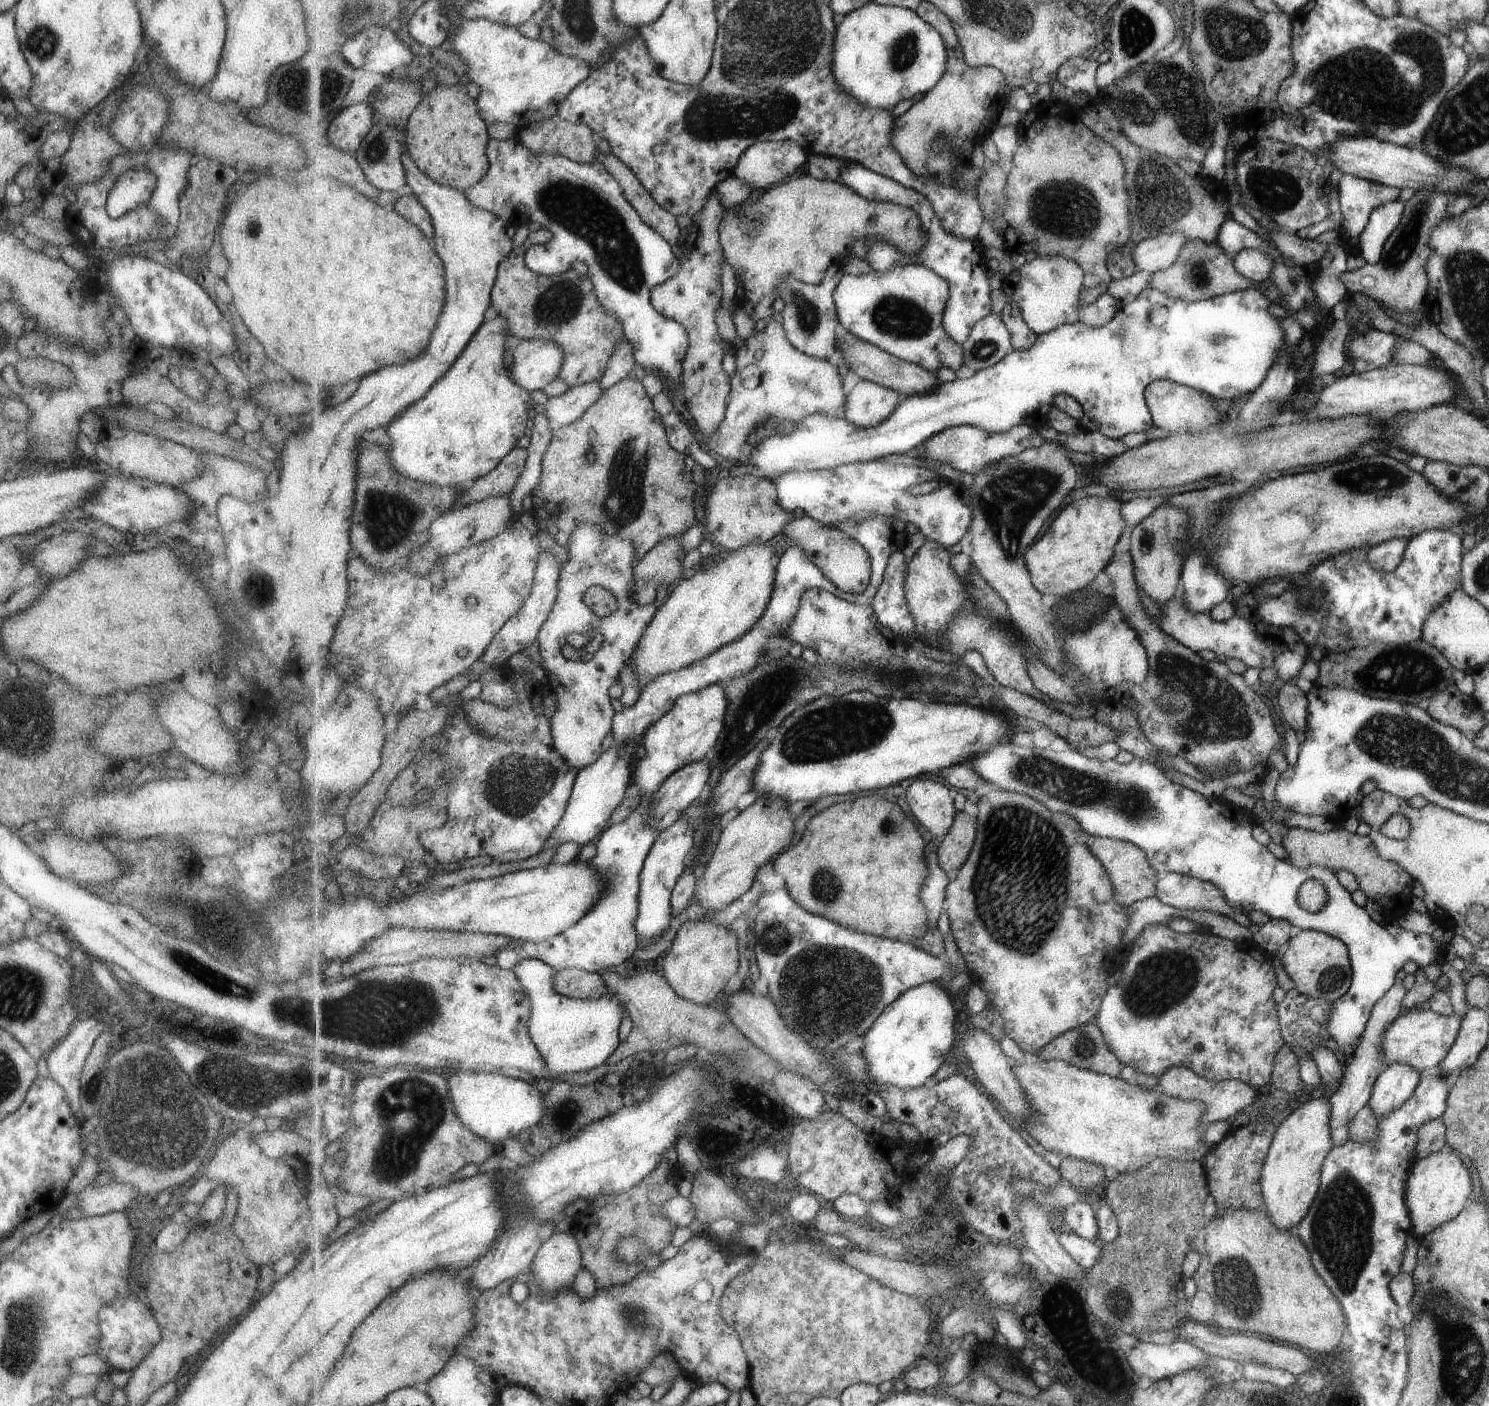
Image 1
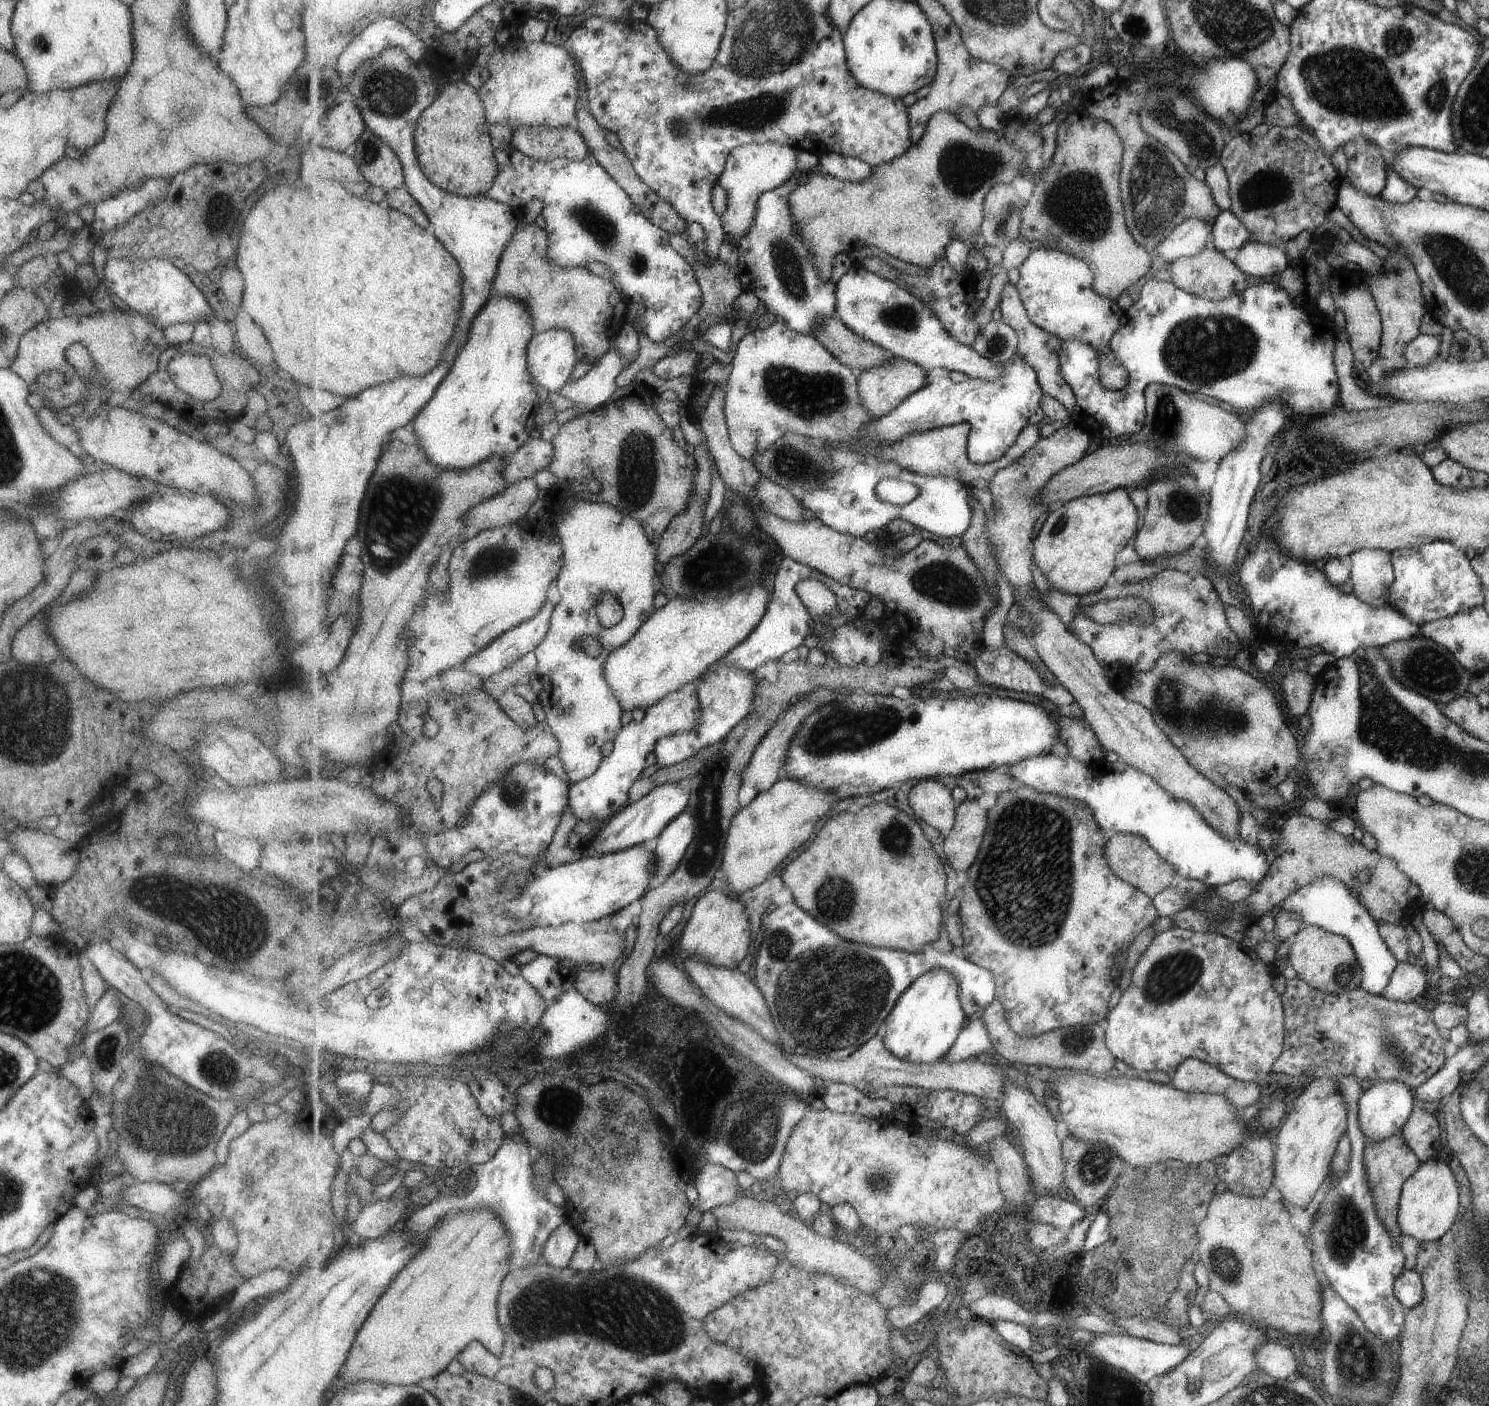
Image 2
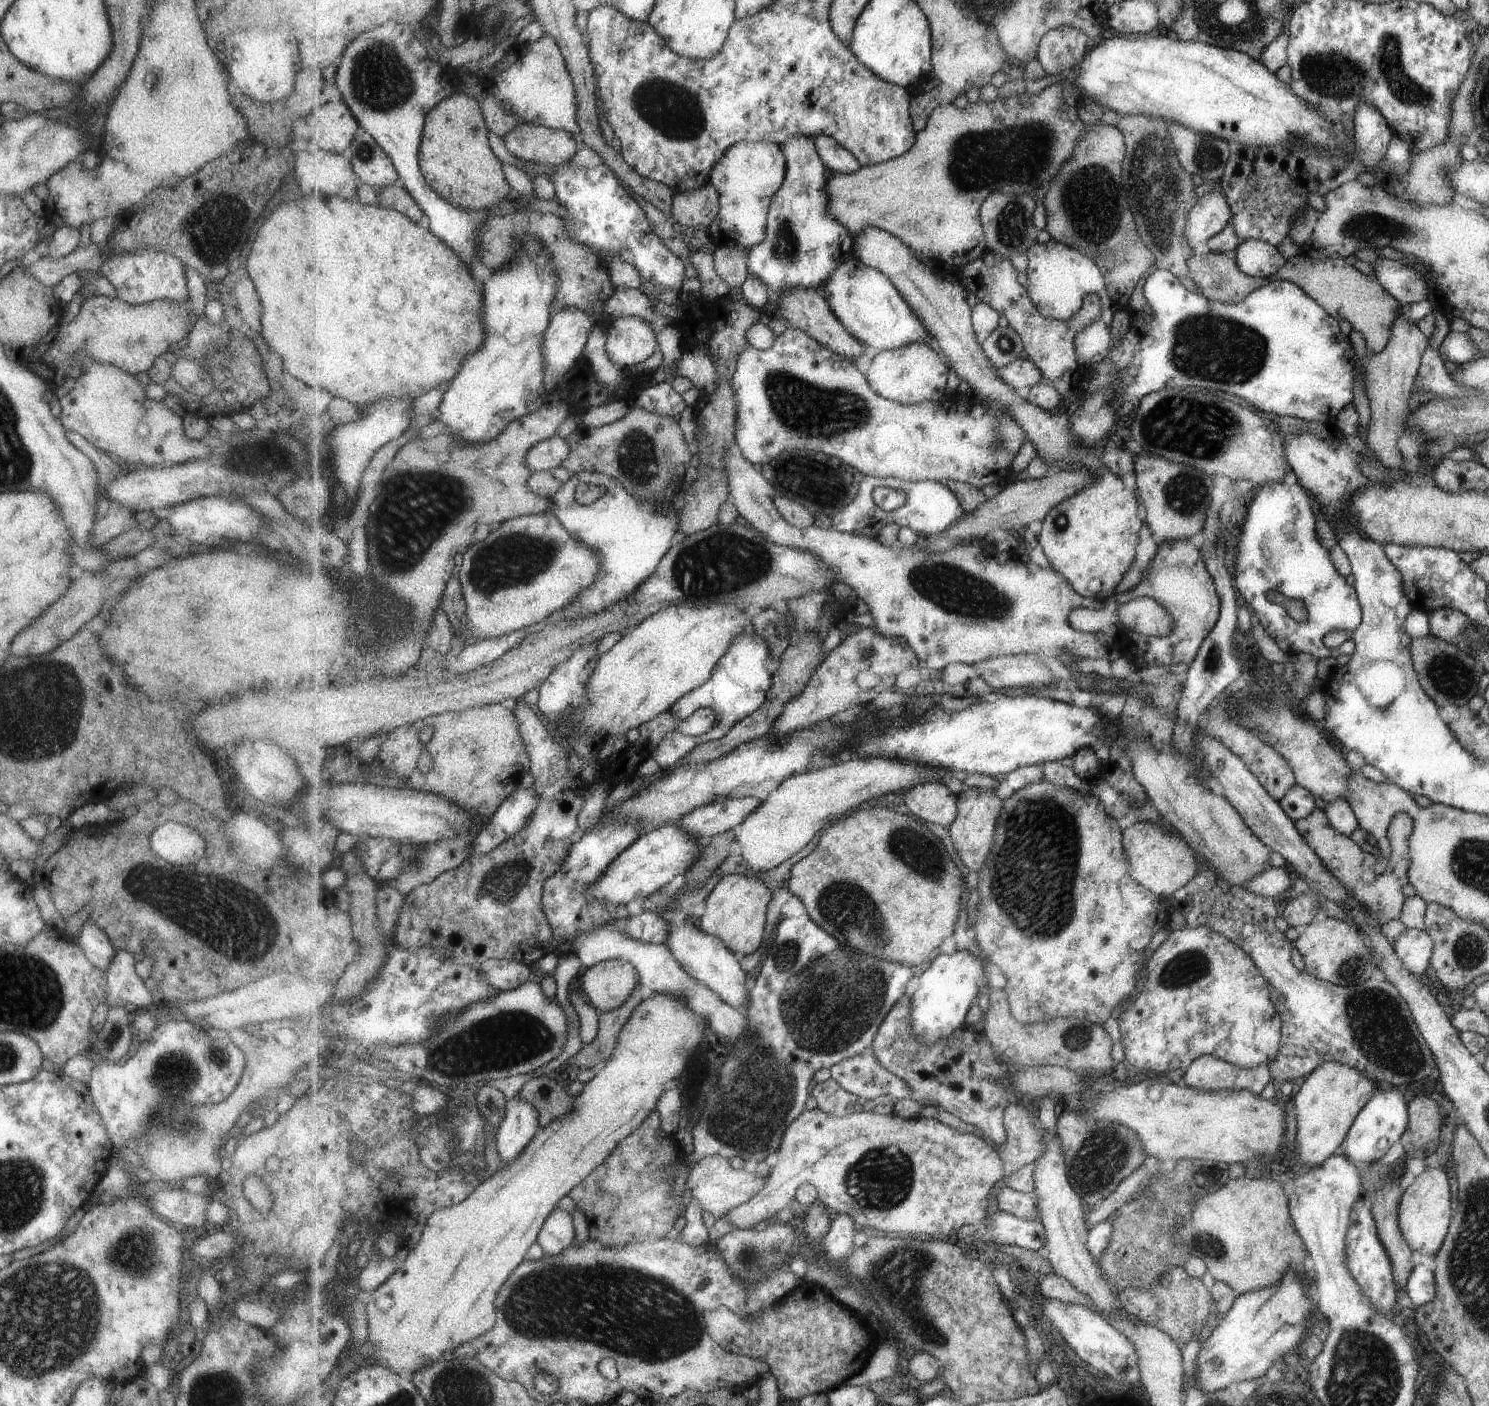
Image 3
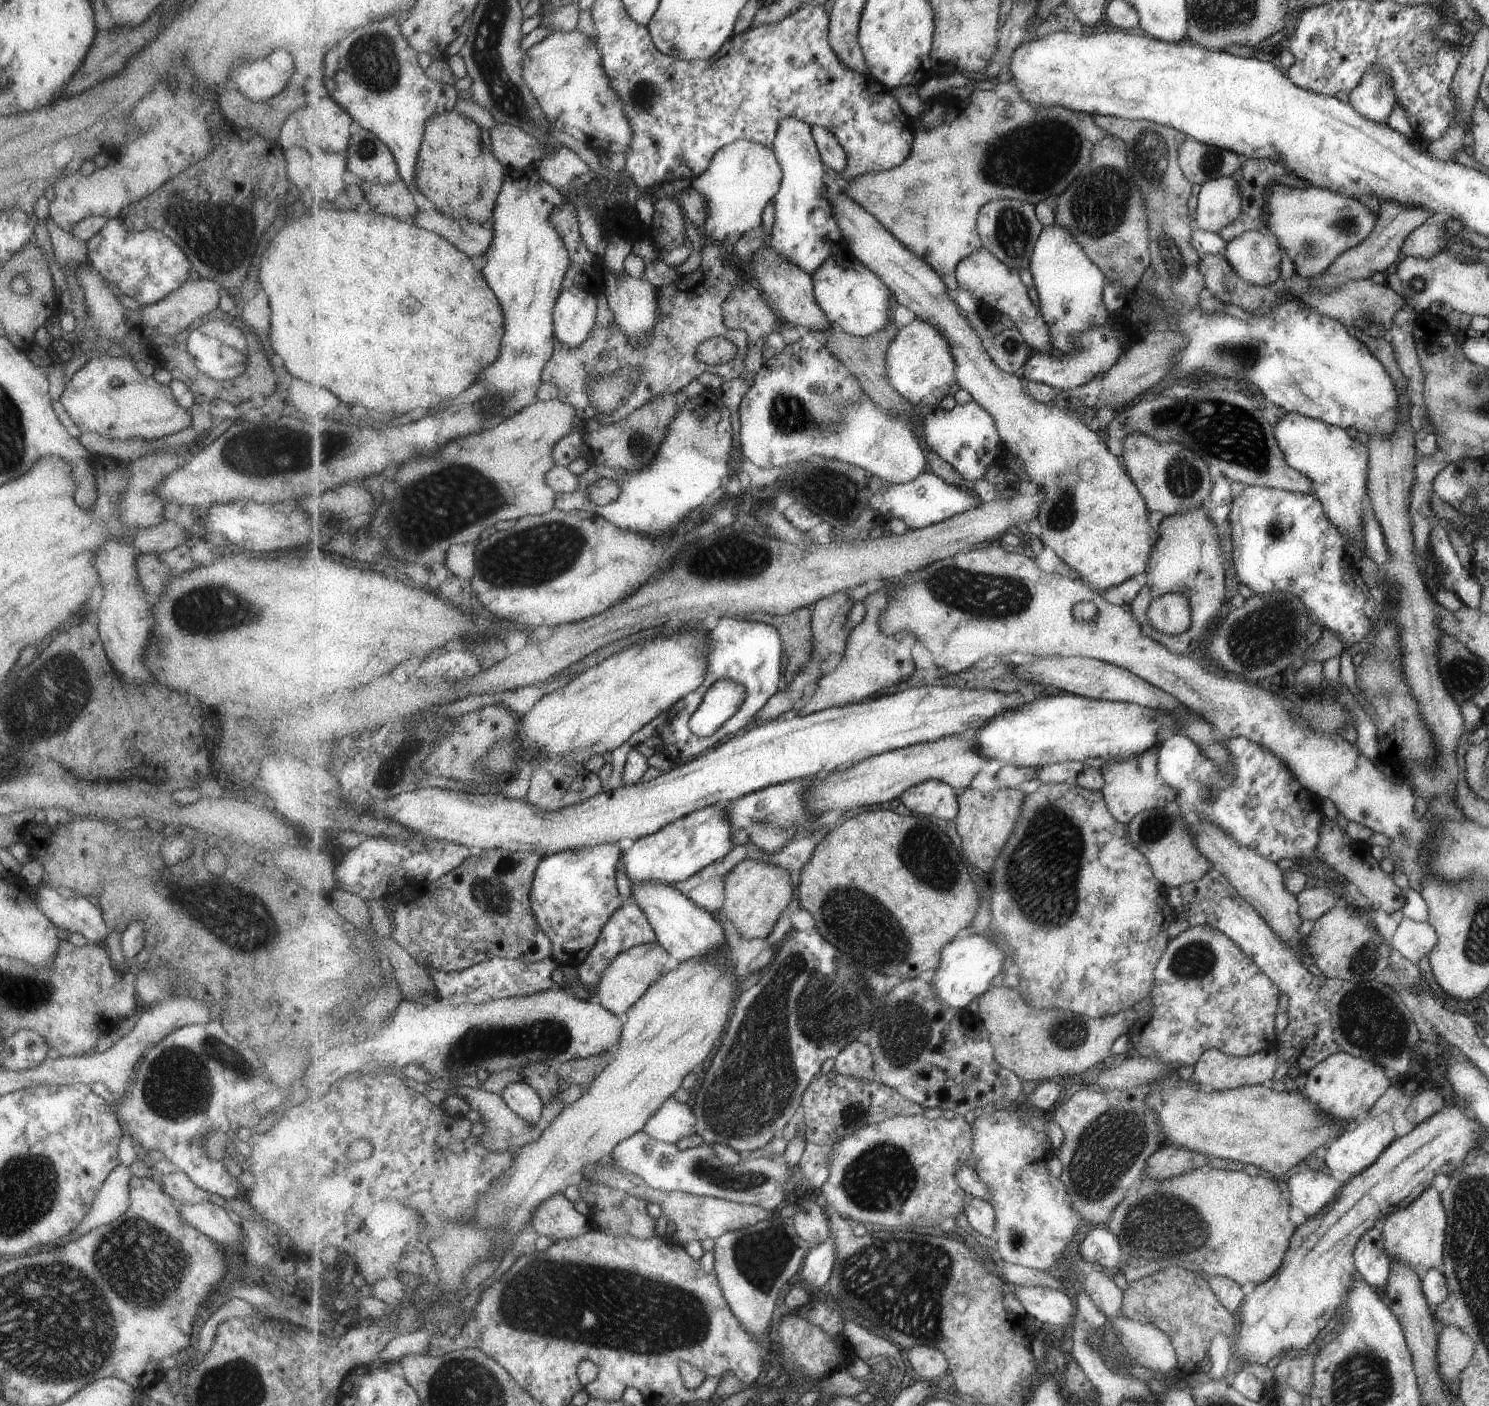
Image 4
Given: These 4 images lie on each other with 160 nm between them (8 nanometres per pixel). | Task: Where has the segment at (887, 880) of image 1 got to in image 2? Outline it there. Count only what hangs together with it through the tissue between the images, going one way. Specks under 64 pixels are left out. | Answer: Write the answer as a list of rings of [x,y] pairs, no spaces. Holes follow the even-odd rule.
[[[873,804],[859,812],[846,812],[830,818],[813,844],[786,865],[782,880],[793,892],[793,899],[819,922],[827,922],[835,934],[853,943],[920,953],[940,939],[948,894],[948,869],[921,826],[905,812]]]

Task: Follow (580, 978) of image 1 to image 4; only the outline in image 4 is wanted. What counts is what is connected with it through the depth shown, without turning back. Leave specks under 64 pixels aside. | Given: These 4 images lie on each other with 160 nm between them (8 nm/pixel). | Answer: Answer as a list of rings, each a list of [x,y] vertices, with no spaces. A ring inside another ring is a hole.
[[[658,941],[637,945],[617,954],[601,976],[601,982],[597,984],[593,998],[613,1014],[628,1013],[631,1006],[634,1006],[635,1002],[638,1002],[639,998],[642,998],[643,994],[646,994],[647,990],[659,980],[660,972],[663,972],[663,966],[669,960],[669,955]]]

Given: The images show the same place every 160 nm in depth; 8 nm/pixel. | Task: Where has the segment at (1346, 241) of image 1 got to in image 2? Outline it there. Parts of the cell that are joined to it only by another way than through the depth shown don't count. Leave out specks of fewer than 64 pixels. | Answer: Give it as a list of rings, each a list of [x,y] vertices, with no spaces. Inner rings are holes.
[[[1371,142],[1365,152],[1354,154],[1347,161],[1347,172],[1343,178],[1365,194],[1375,196],[1386,184],[1387,162],[1382,150]]]

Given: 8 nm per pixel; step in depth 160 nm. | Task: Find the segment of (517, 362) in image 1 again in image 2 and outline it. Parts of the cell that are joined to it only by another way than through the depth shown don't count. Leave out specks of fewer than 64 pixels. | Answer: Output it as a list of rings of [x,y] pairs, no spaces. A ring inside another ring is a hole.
[[[553,327],[537,333],[528,348],[528,362],[534,381],[549,392],[558,393],[567,385],[578,364],[578,343],[572,330]]]

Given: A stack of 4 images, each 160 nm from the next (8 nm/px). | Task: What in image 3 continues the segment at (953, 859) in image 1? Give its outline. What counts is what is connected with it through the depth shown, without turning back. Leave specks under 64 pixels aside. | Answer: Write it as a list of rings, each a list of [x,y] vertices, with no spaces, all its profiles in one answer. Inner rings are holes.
[[[965,788],[958,795],[958,818],[950,827],[950,835],[955,844],[955,850],[959,852],[961,860],[971,870],[983,870],[987,856],[995,843],[995,834],[998,832],[999,818],[1002,817],[1003,806],[1006,800],[997,796],[997,790],[985,788]]]

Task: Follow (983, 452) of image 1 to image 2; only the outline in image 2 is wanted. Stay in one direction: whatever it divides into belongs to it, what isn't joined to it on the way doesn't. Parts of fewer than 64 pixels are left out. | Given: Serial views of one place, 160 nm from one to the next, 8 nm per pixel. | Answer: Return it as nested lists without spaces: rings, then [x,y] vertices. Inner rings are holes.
[[[969,422],[947,425],[932,428],[926,431],[914,432],[906,437],[901,437],[894,443],[882,445],[879,443],[874,446],[872,456],[867,456],[867,460],[871,460],[873,464],[877,463],[895,463],[902,466],[905,470],[910,470],[918,475],[928,477],[953,477],[963,481],[970,486],[973,480],[983,478],[988,483],[991,482],[997,473],[1018,461],[1028,450],[1031,450],[1039,439],[1039,426],[1029,425],[1023,429],[1018,436],[1018,441],[1007,451],[1007,454],[993,462],[983,464],[971,462],[967,456],[967,440],[969,440],[969,432],[971,432],[971,424]]]

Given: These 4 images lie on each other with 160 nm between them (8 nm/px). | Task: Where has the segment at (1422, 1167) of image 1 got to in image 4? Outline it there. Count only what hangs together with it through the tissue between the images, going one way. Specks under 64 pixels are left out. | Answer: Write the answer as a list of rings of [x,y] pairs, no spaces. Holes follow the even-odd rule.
[[[1433,1185],[1423,1190],[1414,1202],[1408,1206],[1401,1206],[1395,1213],[1387,1215],[1383,1226],[1382,1236],[1387,1255],[1390,1260],[1399,1260],[1403,1264],[1409,1264],[1416,1273],[1442,1265],[1445,1252],[1445,1225],[1446,1217],[1441,1206],[1440,1194],[1433,1190]]]

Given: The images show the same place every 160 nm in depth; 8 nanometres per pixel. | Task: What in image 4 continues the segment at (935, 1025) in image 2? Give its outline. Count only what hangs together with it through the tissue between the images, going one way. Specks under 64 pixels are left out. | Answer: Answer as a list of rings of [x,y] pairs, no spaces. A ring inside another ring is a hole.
[[[971,934],[962,940],[955,940],[943,950],[941,964],[935,970],[933,990],[941,1002],[953,1010],[963,1010],[975,998],[985,995],[991,988],[991,980],[1001,972],[1005,964],[1005,950],[983,934]]]

